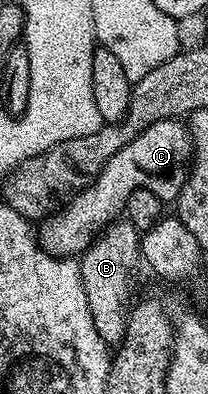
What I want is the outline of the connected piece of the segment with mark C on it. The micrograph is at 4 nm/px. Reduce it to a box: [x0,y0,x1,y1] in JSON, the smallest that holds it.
[36,119,191,256]

